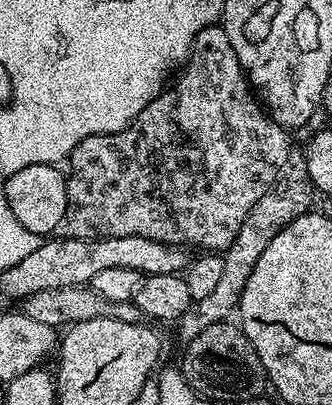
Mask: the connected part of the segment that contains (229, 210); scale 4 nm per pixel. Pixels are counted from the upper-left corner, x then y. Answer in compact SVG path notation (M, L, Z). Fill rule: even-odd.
M216 24L205 27L195 38L195 45L191 48L191 55L182 67L183 75L179 83L170 90L164 89L159 95L148 101L147 105L140 109L139 113L132 117L130 124L116 134L94 134L77 148L69 156L71 171L66 171L67 179L67 217L65 230L73 238L112 238L113 236L145 236L149 240L167 242L171 246L200 246L203 252L224 252L237 238L237 232L241 224L249 215L250 209L257 203L263 193L271 188L281 172L281 166L287 160L287 154L293 149L292 143L287 143L288 131L276 124L271 115L261 105L258 97L253 93L249 85L247 75L244 74L241 64L237 60L237 52L233 52L233 44L229 44L229 36L223 30L222 25Z

